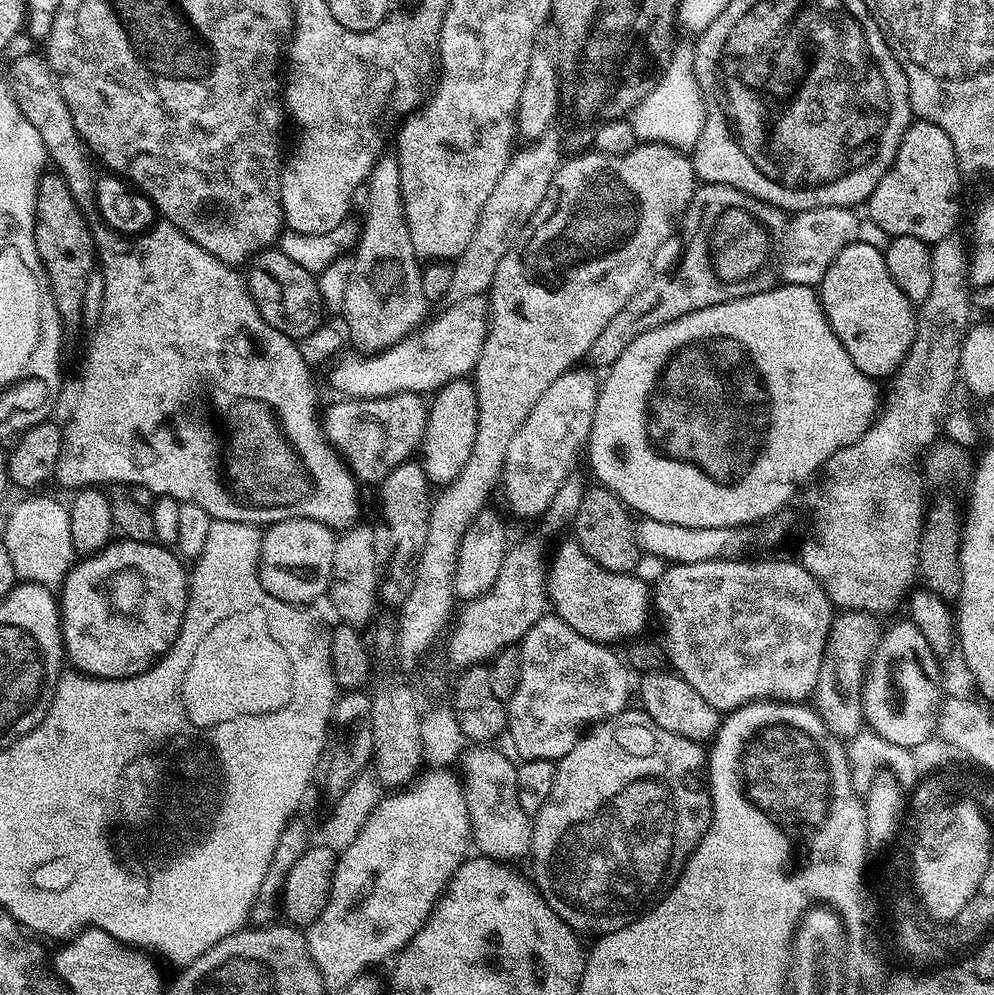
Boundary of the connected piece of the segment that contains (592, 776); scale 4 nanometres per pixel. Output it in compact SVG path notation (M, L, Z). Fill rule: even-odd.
M625 710L617 716L593 724L580 741L561 760L556 761L554 774L554 790L550 790L550 798L546 798L546 806L538 810L532 822L532 872L534 883L544 896L544 901L558 914L558 918L566 921L578 934L585 937L599 938L614 930L622 930L622 926L630 926L638 917L649 912L674 886L684 869L684 863L692 856L692 851L699 846L700 840L712 825L712 794L706 783L706 748L703 743L696 743L682 734L670 733L654 722L643 710Z

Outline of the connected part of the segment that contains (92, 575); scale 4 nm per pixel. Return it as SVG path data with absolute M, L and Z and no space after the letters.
M123 538L109 543L100 552L77 559L58 588L60 633L64 636L67 663L85 676L121 680L142 674L161 660L174 646L186 614L189 573L183 566L181 557L171 547Z

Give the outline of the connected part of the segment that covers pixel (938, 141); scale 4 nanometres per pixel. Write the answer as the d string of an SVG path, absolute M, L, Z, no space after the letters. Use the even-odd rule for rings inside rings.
M917 119L908 125L894 162L888 167L872 195L868 197L867 219L877 223L889 237L909 236L925 240L929 246L935 246L939 240L949 239L953 235L952 231L960 220L960 175L962 169L956 163L954 142L946 138L946 130L942 130L942 126L934 126L930 122Z

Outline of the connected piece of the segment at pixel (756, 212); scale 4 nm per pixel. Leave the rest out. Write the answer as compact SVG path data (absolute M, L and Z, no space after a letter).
M701 183L694 200L704 209L700 212L700 225L692 241L684 248L684 257L676 273L673 276L653 275L640 291L632 295L630 302L626 302L626 306L622 306L622 310L610 318L606 330L598 334L590 353L591 359L611 366L622 358L626 346L630 346L634 338L642 338L642 334L658 326L710 306L777 287L776 239L783 232L785 235L790 228L790 220L784 209L775 208L765 200L754 198L729 184Z

